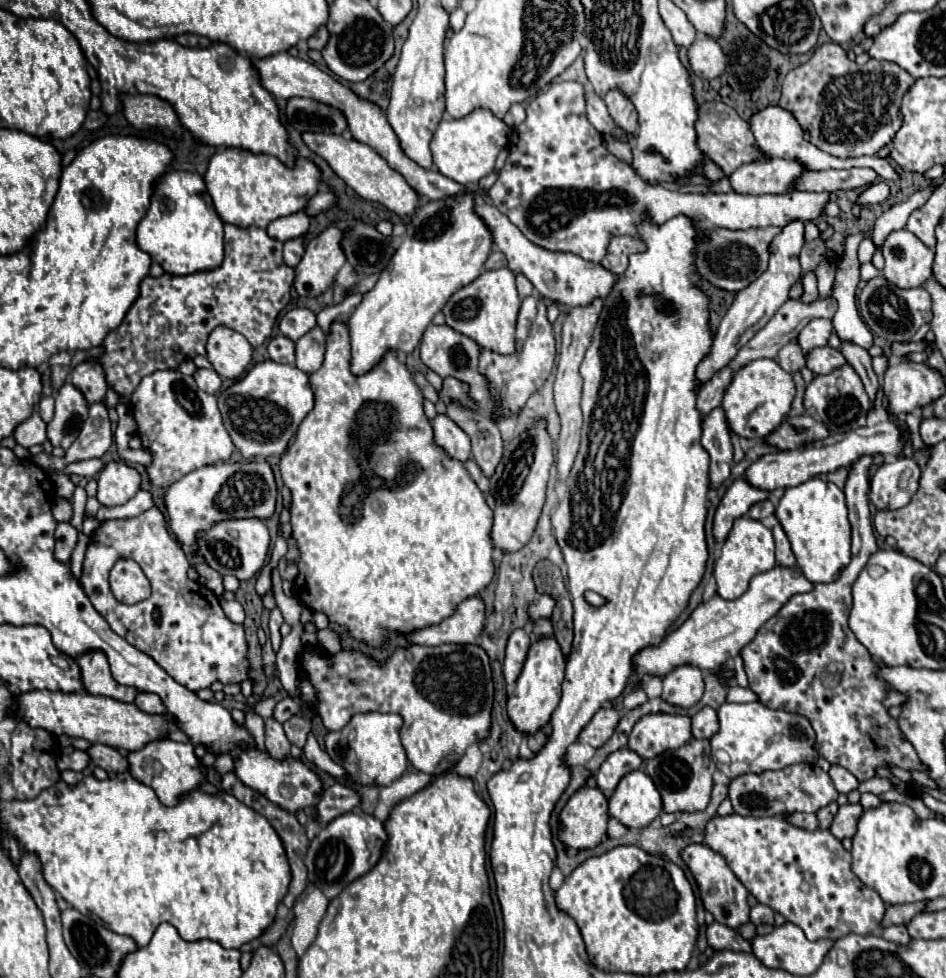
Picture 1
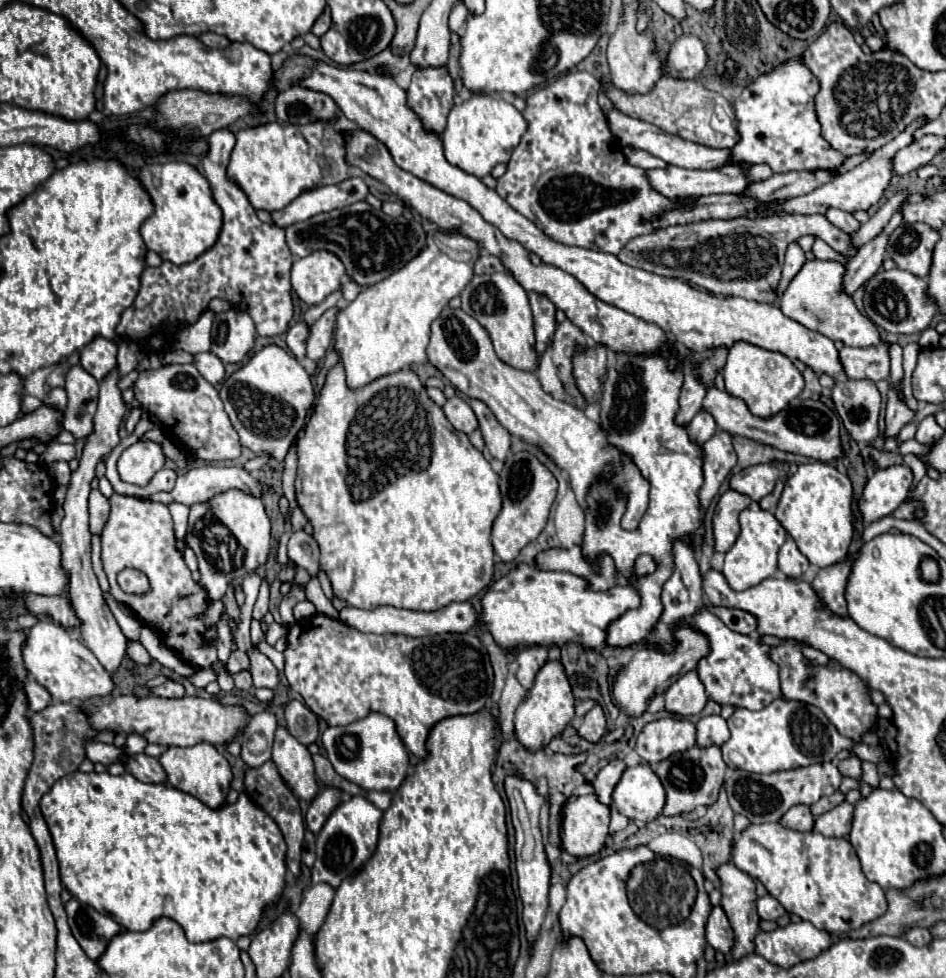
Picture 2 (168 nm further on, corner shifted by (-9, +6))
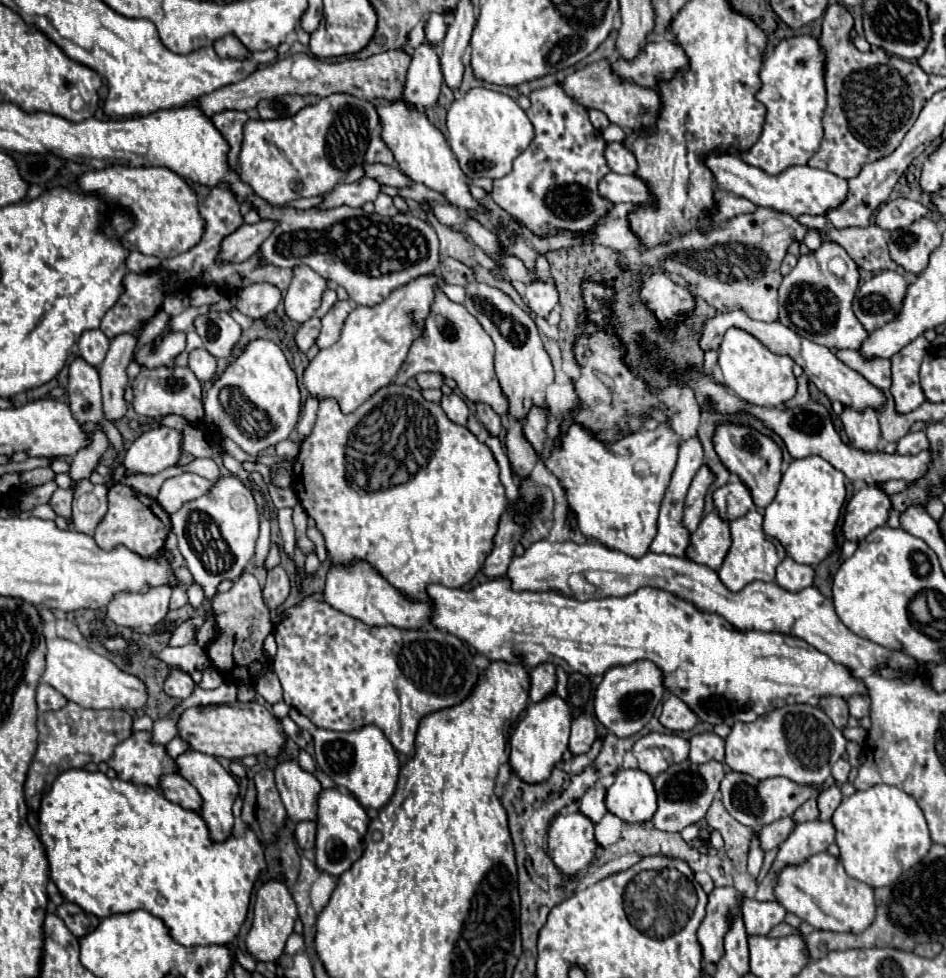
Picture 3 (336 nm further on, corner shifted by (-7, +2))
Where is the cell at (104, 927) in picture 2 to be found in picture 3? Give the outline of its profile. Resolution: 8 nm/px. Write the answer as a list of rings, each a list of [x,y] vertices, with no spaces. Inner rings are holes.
[[[63,903],[57,907],[57,915],[65,921],[67,929],[77,937],[85,937],[89,935],[91,931],[95,931],[99,927],[99,919],[91,913],[85,913],[83,909],[79,909],[77,905],[73,903]]]

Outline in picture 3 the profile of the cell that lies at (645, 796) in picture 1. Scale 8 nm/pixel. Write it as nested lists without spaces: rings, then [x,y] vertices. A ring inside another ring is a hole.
[[[619,769],[615,773],[615,783],[607,789],[605,805],[613,815],[617,815],[619,819],[623,819],[627,823],[649,821],[657,809],[657,797],[655,797],[655,787],[653,787],[651,777],[647,773],[643,773],[641,769]]]

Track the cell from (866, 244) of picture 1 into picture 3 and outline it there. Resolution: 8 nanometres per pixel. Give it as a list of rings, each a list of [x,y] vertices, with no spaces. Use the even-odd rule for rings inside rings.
[[[799,215],[797,221],[807,227],[813,227],[813,229],[823,229],[827,225],[827,219],[823,215]]]

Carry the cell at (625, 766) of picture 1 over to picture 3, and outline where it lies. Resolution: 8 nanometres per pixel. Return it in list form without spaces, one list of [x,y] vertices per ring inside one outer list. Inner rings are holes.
[[[591,787],[583,797],[581,797],[581,807],[579,811],[587,817],[591,817],[591,821],[599,823],[599,819],[607,813],[605,807],[605,789],[603,787]]]

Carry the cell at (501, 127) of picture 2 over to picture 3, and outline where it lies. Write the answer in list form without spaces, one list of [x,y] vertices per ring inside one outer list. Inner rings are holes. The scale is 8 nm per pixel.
[[[485,87],[471,89],[455,99],[447,111],[447,141],[469,179],[499,179],[507,175],[513,159],[529,147],[533,135],[533,125],[517,101]]]

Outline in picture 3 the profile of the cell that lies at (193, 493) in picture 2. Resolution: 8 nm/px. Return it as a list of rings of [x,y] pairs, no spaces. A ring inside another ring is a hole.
[[[183,473],[177,477],[167,479],[157,495],[157,503],[171,515],[181,509],[187,501],[195,501],[201,495],[205,495],[213,487],[211,481],[207,481],[201,475],[195,473]]]

